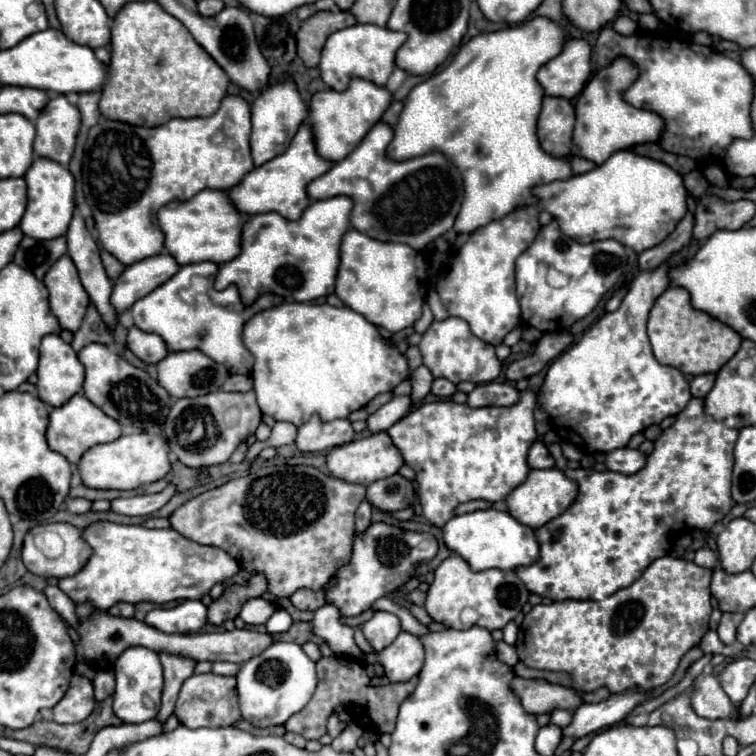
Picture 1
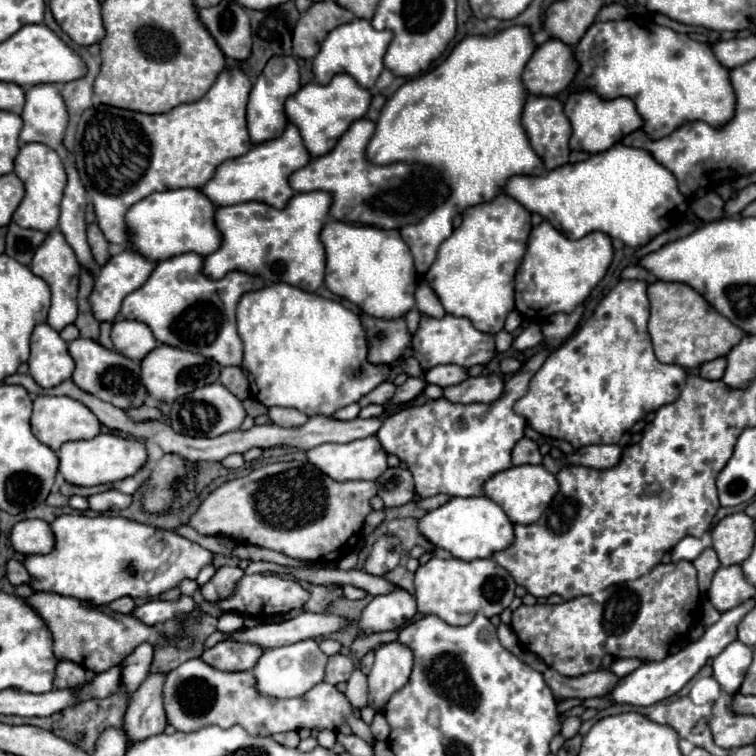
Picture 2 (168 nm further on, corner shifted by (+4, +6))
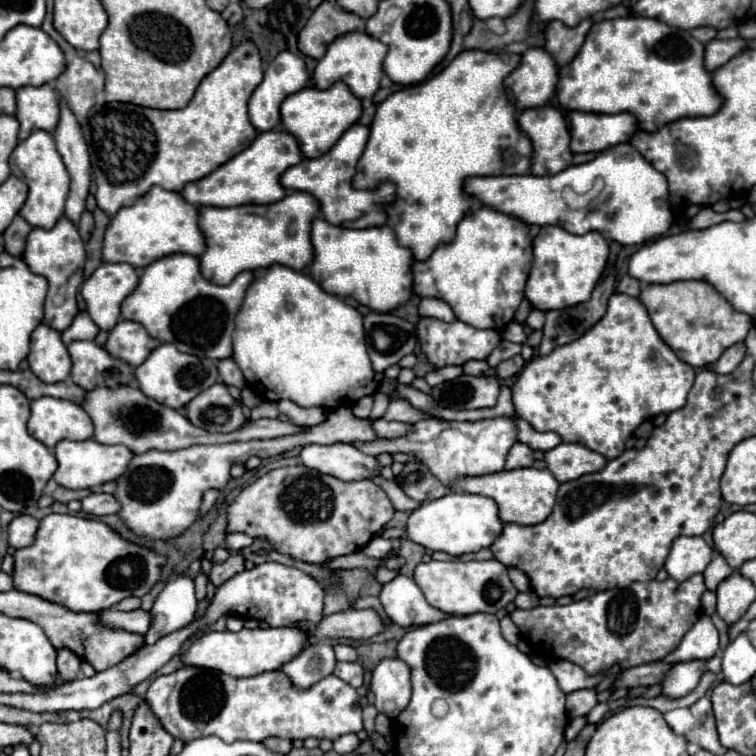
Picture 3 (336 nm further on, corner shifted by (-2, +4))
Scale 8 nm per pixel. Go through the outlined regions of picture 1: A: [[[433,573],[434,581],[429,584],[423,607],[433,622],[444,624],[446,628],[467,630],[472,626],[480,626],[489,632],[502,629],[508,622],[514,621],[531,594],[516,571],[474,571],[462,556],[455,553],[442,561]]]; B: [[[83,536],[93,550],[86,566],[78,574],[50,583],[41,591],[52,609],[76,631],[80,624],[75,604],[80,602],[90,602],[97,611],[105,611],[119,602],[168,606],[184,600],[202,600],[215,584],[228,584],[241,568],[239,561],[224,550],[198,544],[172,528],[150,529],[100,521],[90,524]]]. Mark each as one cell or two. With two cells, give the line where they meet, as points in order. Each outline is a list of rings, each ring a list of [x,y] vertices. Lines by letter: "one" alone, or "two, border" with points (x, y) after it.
A: one
B: two, border (55, 582), (65, 593), (75, 603)

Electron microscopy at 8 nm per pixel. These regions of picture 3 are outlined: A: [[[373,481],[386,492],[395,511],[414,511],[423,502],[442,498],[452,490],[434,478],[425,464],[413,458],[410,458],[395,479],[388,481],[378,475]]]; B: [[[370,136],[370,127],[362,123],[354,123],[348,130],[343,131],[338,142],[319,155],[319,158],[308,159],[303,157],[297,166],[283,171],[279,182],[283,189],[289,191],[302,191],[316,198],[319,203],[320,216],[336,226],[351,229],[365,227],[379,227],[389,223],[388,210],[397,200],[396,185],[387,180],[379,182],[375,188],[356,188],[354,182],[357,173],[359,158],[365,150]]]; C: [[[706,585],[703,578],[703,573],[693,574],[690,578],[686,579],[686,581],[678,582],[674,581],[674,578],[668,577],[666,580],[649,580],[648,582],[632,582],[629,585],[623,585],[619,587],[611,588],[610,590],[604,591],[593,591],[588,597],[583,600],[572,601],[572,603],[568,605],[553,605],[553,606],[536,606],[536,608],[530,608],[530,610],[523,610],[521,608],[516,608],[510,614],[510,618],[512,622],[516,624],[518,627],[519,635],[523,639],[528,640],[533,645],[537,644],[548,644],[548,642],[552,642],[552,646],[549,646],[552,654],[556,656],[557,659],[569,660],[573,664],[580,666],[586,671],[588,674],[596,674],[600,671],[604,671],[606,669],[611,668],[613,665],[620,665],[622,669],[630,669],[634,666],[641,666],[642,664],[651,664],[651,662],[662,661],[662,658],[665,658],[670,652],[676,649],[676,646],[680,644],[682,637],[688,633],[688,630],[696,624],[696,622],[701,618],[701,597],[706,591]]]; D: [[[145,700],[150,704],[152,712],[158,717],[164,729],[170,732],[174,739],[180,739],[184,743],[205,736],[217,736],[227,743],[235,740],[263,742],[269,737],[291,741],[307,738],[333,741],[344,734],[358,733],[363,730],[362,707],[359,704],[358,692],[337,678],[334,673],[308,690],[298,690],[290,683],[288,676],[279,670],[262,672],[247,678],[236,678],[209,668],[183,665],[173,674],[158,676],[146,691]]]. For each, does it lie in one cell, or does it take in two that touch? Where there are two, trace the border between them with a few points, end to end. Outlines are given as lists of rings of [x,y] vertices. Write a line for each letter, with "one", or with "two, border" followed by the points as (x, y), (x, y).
A: two, border (395, 479), (395, 483), (405, 493), (421, 503)
B: one
C: one
D: one

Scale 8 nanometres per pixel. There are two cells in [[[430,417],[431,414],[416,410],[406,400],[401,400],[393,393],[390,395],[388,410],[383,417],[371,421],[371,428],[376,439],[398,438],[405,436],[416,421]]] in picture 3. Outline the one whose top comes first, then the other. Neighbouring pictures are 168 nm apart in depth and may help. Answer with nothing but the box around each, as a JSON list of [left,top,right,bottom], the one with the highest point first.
[[383,393,431,424],[371,417,412,439]]

